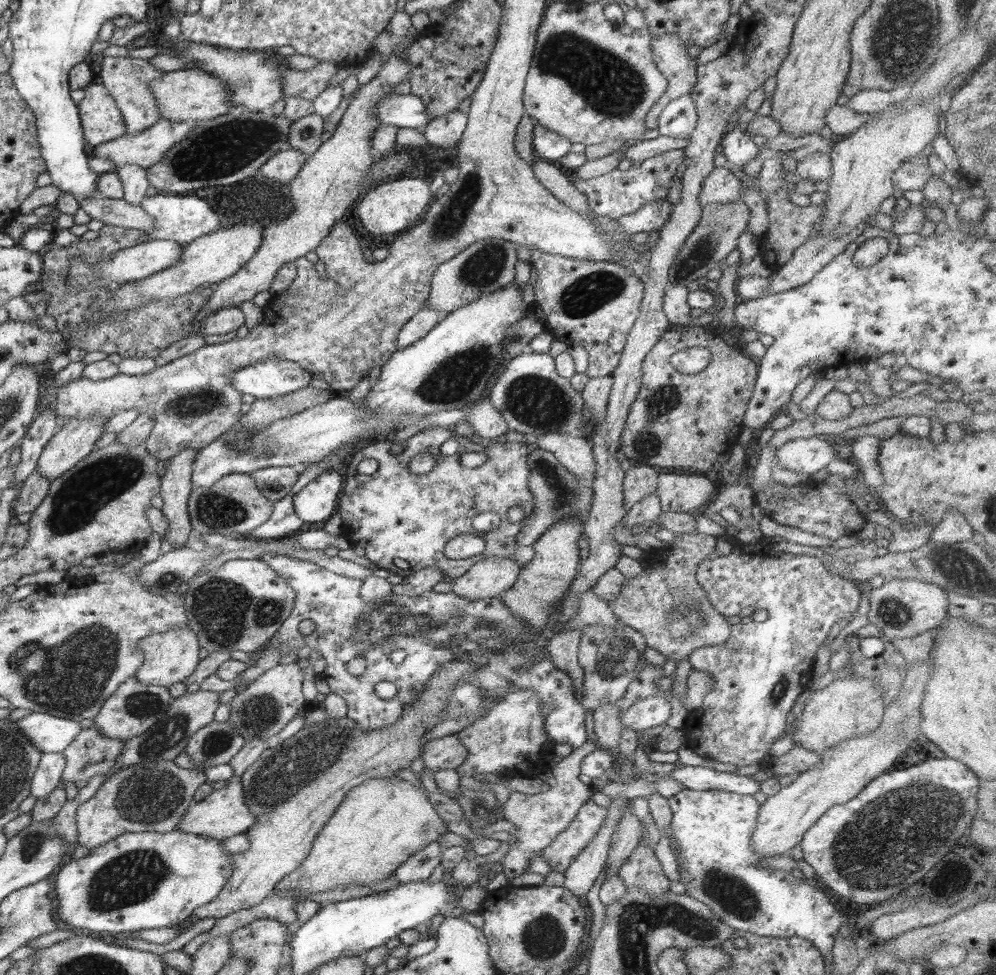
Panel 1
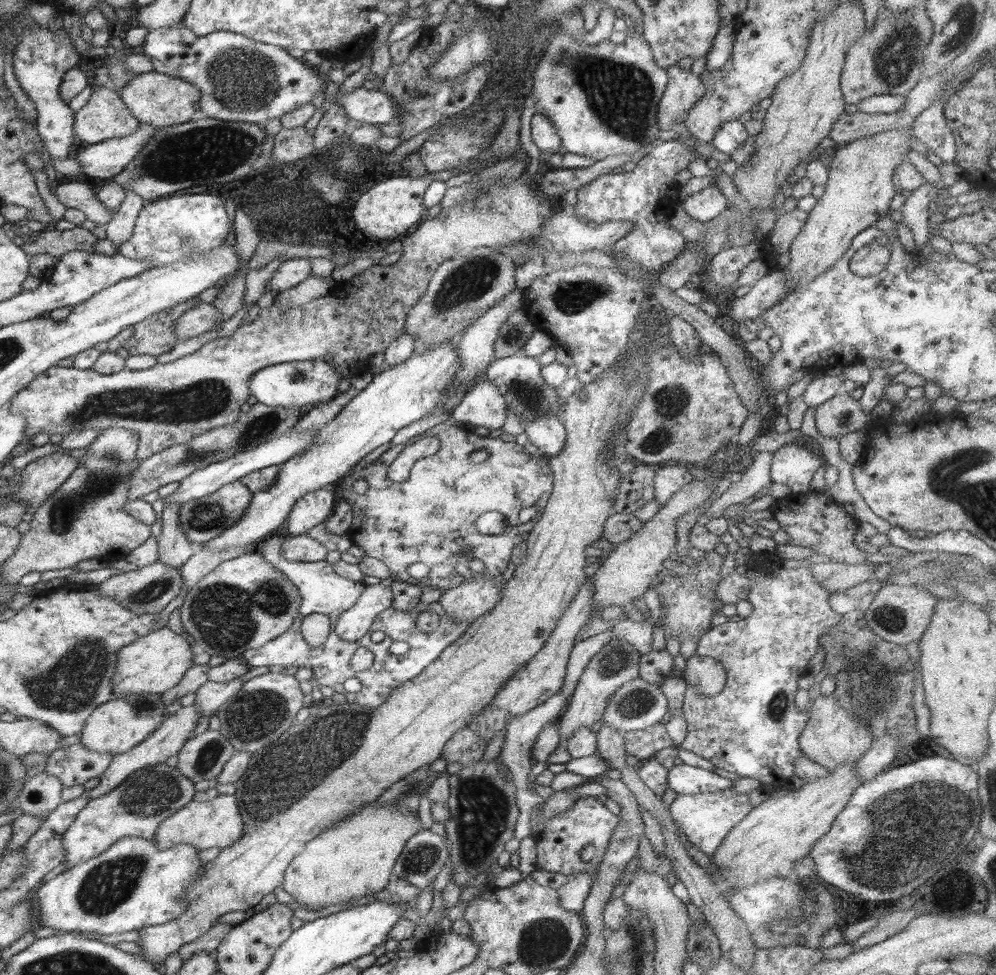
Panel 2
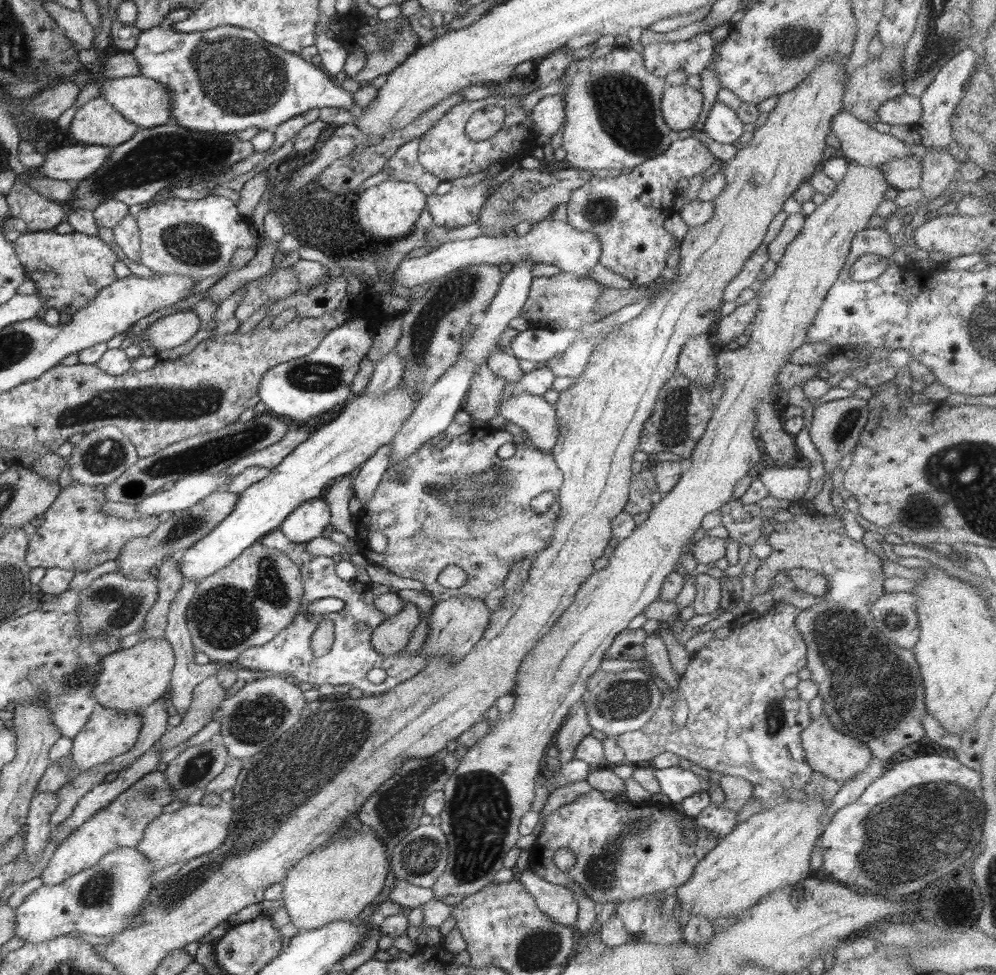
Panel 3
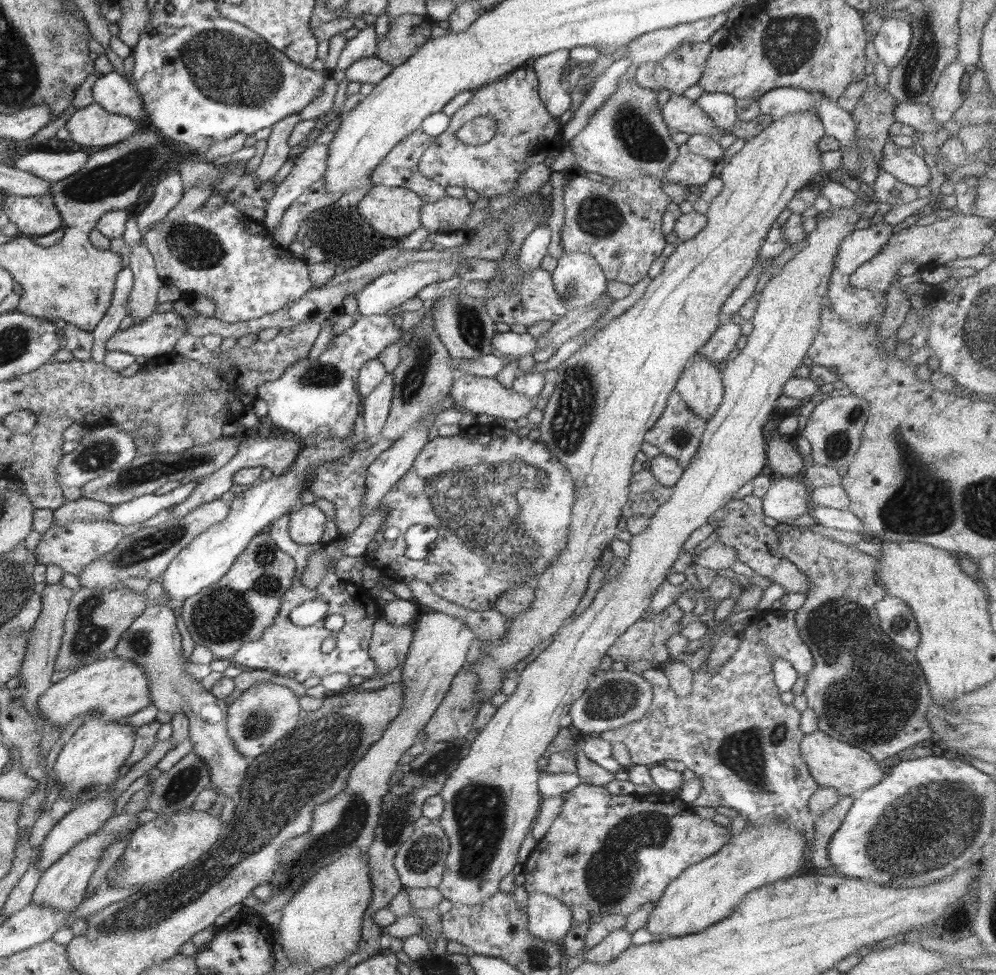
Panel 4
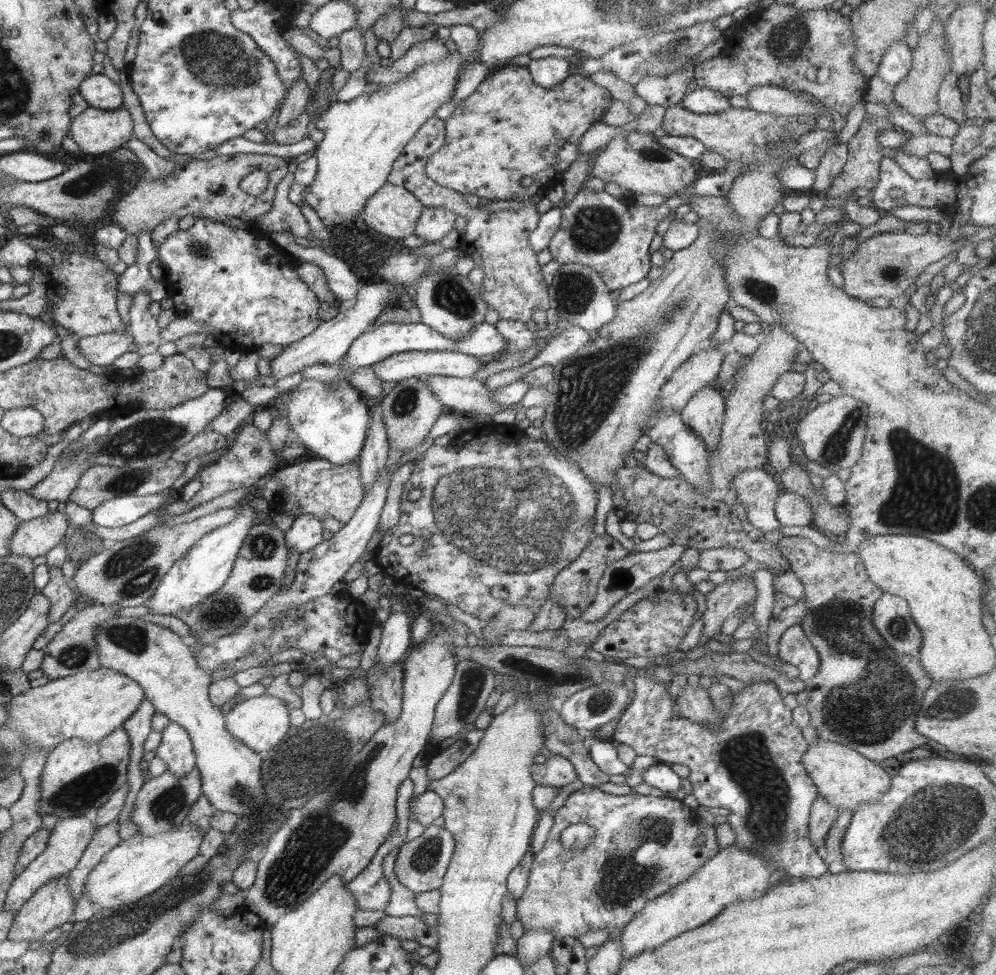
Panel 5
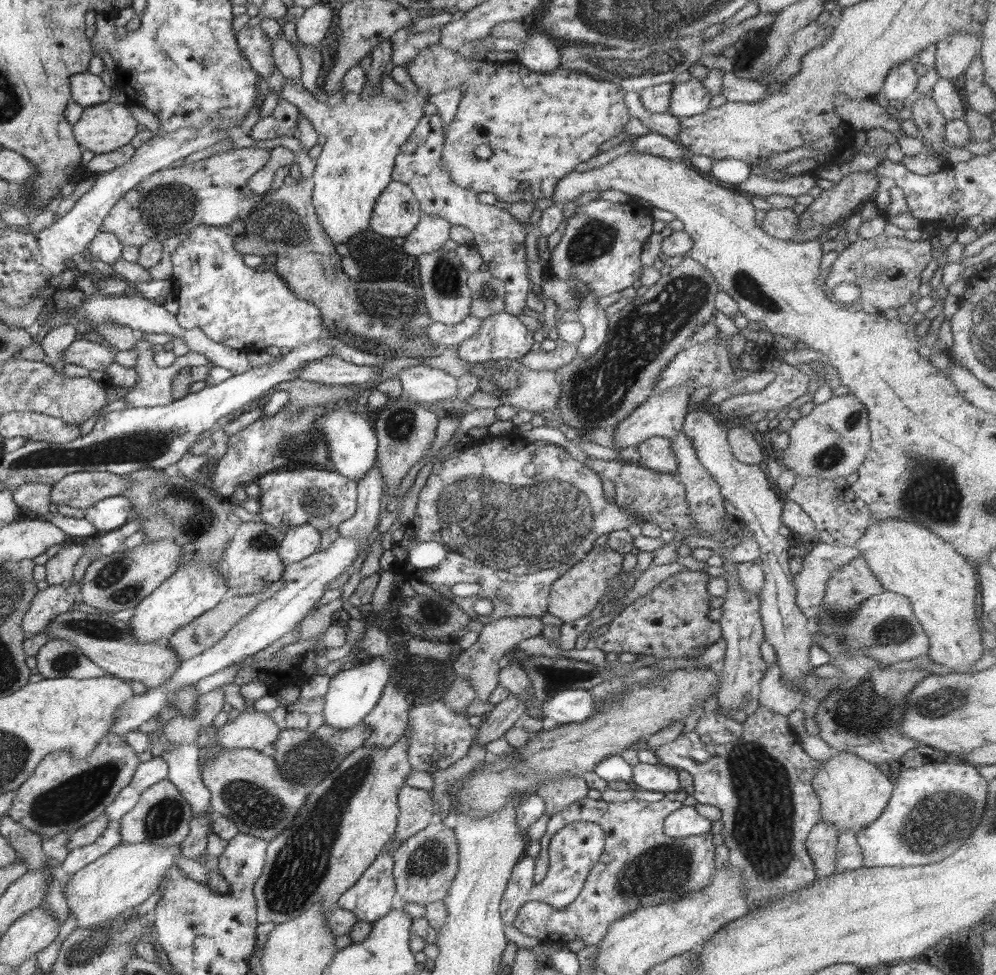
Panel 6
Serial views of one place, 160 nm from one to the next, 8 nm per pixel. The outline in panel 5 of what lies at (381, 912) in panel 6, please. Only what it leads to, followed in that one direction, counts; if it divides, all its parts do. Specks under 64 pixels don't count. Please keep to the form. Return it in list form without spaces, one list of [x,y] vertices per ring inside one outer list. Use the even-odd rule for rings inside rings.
[[[407,778],[398,789],[398,798],[396,799],[396,812],[398,818],[398,828],[396,832],[392,833],[382,846],[376,851],[374,858],[370,861],[370,864],[362,871],[354,880],[351,880],[346,884],[347,889],[353,894],[357,905],[360,910],[385,910],[385,906],[390,902],[391,897],[391,884],[389,878],[386,878],[383,869],[383,862],[386,856],[393,850],[396,850],[405,842],[406,831],[408,831],[408,820],[409,820],[409,802],[412,796],[412,789],[414,782]]]

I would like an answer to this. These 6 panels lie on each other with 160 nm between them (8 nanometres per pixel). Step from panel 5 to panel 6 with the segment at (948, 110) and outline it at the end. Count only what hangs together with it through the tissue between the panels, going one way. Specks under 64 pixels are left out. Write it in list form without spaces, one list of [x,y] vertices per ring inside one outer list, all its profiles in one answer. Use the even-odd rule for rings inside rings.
[[[940,77],[932,88],[931,98],[947,121],[965,118],[968,106],[962,102],[962,96],[958,94],[958,88],[954,87],[951,79]]]

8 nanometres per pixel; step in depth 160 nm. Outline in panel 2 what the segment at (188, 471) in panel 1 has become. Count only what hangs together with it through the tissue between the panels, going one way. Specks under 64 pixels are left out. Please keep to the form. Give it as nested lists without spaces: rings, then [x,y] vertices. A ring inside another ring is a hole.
[[[166,504],[162,512],[162,533],[158,537],[159,560],[182,568],[199,550],[199,543],[190,542],[179,525],[179,508],[182,504]]]

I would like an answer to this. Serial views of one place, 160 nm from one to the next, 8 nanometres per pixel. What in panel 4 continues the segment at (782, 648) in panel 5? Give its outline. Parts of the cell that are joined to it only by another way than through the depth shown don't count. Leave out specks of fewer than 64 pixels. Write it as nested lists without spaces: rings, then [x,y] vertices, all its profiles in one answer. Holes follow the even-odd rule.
[[[769,610],[766,611],[766,616],[762,616],[760,620],[754,620],[754,624],[752,626],[747,626],[740,633],[740,644],[738,650],[734,655],[722,665],[718,670],[715,670],[714,674],[708,672],[706,668],[694,670],[692,672],[692,693],[688,693],[686,697],[678,697],[676,692],[669,687],[668,680],[664,676],[664,674],[660,673],[660,668],[652,668],[648,670],[644,670],[642,672],[642,677],[644,677],[644,681],[650,684],[651,690],[653,693],[653,699],[650,704],[648,710],[646,710],[644,716],[640,718],[640,720],[636,720],[636,722],[630,722],[630,724],[624,724],[624,726],[620,726],[620,729],[616,728],[616,730],[604,732],[600,734],[600,739],[610,742],[612,744],[616,742],[620,742],[624,744],[626,748],[628,748],[628,752],[631,756],[632,765],[646,765],[650,767],[652,765],[663,765],[664,761],[674,760],[677,762],[682,762],[686,768],[695,772],[695,776],[700,776],[700,784],[702,784],[702,792],[698,795],[698,800],[692,802],[689,807],[693,810],[696,807],[728,807],[732,808],[744,819],[748,821],[747,826],[760,826],[760,825],[768,825],[768,823],[778,823],[778,821],[784,821],[784,823],[788,823],[792,829],[796,829],[798,833],[802,833],[805,838],[805,851],[803,854],[803,858],[805,858],[806,864],[811,861],[811,846],[813,845],[813,840],[815,837],[814,831],[814,821],[813,815],[809,811],[809,800],[810,797],[819,789],[819,784],[812,778],[810,774],[808,765],[805,764],[804,760],[801,758],[800,754],[800,742],[804,739],[804,733],[799,728],[801,713],[794,708],[792,705],[783,705],[783,702],[780,699],[781,693],[777,688],[774,680],[773,680],[773,668],[772,661],[778,657],[793,664],[793,667],[797,670],[800,675],[808,675],[811,670],[814,668],[814,657],[811,653],[810,647],[802,640],[802,637],[799,633],[799,628],[797,627],[795,621],[795,611],[788,610]],[[772,774],[776,774],[776,776],[782,776],[780,780],[782,780],[782,786],[770,786],[768,784],[768,780],[766,780],[766,784],[764,784],[764,776],[772,776]]]

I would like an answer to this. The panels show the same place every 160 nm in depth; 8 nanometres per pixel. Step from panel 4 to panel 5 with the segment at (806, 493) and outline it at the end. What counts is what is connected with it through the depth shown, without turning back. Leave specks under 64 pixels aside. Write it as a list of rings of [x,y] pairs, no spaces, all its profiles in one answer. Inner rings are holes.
[[[782,491],[776,499],[774,512],[781,526],[812,525],[814,512],[800,494]]]

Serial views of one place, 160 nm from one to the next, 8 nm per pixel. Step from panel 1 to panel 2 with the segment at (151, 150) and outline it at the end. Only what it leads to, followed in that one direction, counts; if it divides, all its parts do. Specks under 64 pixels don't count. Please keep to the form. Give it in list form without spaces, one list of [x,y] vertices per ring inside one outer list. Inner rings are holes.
[[[150,124],[145,125],[146,127],[138,129],[131,135],[80,148],[75,159],[81,164],[82,174],[96,182],[110,180],[118,175],[146,147],[147,140],[160,130]]]

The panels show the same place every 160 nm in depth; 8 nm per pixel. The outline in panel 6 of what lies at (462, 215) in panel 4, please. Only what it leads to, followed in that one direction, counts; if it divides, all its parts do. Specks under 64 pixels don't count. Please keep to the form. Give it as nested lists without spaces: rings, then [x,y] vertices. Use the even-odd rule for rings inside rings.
[[[422,214],[416,228],[404,238],[403,250],[416,258],[436,252],[450,239],[450,229],[448,221]]]

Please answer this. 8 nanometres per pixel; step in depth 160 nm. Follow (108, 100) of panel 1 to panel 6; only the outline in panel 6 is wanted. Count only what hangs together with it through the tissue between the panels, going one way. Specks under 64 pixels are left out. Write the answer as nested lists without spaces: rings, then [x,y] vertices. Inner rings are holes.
[[[114,99],[84,107],[78,122],[75,122],[75,135],[86,150],[97,155],[130,144],[137,135],[138,126],[130,109]]]

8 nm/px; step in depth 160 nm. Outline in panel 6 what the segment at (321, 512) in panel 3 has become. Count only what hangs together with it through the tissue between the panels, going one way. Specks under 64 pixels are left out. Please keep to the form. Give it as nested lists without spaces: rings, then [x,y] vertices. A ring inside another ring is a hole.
[[[309,524],[292,527],[284,534],[278,552],[286,566],[308,558],[320,548],[321,532]]]

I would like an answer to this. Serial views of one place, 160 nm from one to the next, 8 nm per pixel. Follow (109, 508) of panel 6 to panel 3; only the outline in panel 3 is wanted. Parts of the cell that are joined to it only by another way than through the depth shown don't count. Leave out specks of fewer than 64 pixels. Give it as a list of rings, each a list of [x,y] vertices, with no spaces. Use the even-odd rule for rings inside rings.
[[[223,470],[216,472],[216,474],[197,474],[190,475],[182,478],[175,483],[170,490],[160,490],[152,493],[150,496],[144,498],[142,502],[136,505],[137,511],[146,518],[155,519],[162,512],[176,512],[183,511],[191,506],[194,506],[197,502],[200,502],[203,498],[206,498],[214,491],[223,490],[224,487],[234,480],[232,475],[224,475]]]

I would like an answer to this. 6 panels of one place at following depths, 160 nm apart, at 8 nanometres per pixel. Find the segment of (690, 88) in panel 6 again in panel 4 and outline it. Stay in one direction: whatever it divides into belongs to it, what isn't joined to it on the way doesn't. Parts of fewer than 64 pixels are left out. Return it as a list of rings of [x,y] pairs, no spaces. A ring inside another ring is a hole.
[[[716,91],[713,93],[704,92],[695,101],[721,131],[727,132],[738,120],[736,117],[736,99],[732,95]]]

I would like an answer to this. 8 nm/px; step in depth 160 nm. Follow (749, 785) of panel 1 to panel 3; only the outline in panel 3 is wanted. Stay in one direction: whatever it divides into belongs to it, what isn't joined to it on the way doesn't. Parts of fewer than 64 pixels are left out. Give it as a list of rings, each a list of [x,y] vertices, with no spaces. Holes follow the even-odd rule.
[[[679,766],[672,768],[653,768],[653,778],[659,784],[660,792],[664,793],[671,802],[681,802],[700,790],[708,790],[709,778],[698,776],[690,769]]]

